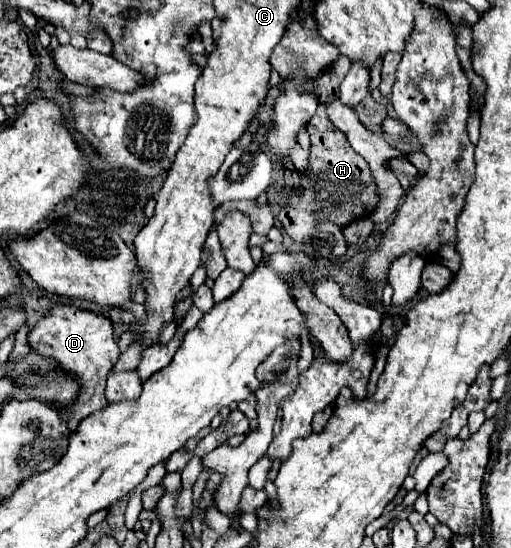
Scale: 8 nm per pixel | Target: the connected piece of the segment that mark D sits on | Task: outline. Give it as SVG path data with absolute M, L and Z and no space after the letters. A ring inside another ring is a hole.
M57 304L29 330L29 344L35 352L55 358L59 366L77 374L83 380L81 394L73 406L63 406L65 416L69 420L69 430L73 432L81 418L101 410L107 406L105 398L105 380L113 362L119 358L119 346L113 338L113 324L105 314L81 310L71 304Z

